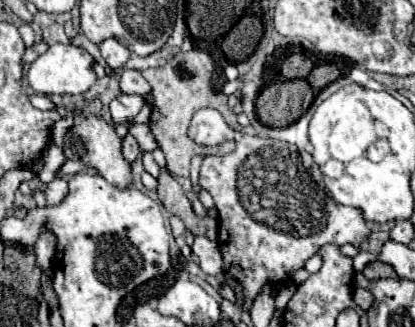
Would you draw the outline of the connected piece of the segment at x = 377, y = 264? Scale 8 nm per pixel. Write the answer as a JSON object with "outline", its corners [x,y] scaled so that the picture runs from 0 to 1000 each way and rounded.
{"outline":[[[899,798],[880,817],[875,841],[894,859],[908,859],[908,853],[923,853],[923,847],[947,847],[947,853],[961,853],[961,841],[952,835],[952,823],[923,798]]]}

